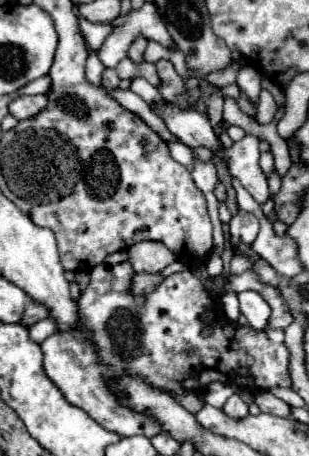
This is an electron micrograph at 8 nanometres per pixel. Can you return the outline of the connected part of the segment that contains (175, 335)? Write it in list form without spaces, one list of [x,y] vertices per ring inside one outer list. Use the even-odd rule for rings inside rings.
[[[116,251],[116,253],[108,255],[98,267],[92,269],[92,273],[90,273],[90,285],[88,285],[86,291],[82,291],[82,295],[80,295],[80,301],[78,301],[78,325],[72,327],[72,329],[68,329],[68,331],[56,331],[56,333],[50,335],[48,339],[44,339],[44,343],[40,345],[42,351],[44,351],[44,369],[46,369],[46,375],[58,385],[58,389],[66,395],[66,399],[70,399],[70,403],[74,403],[76,407],[82,407],[96,423],[102,423],[102,427],[106,427],[106,429],[110,429],[110,431],[118,431],[122,437],[132,437],[132,435],[154,437],[154,435],[158,435],[158,433],[164,431],[162,423],[160,423],[156,417],[152,417],[152,415],[148,415],[148,413],[138,413],[138,411],[126,407],[126,405],[118,399],[118,395],[112,391],[112,383],[118,381],[118,379],[124,377],[124,375],[128,375],[128,377],[140,377],[140,379],[146,381],[148,385],[152,385],[152,387],[156,387],[156,389],[162,389],[162,391],[166,391],[166,393],[170,393],[170,395],[182,395],[182,393],[186,393],[186,391],[204,391],[204,389],[208,387],[208,383],[212,383],[212,381],[234,383],[238,377],[252,377],[256,389],[260,389],[260,391],[268,391],[268,389],[272,389],[272,387],[290,387],[290,385],[292,385],[290,373],[288,373],[288,363],[290,363],[288,347],[286,347],[284,343],[274,343],[274,341],[270,341],[270,339],[266,337],[266,333],[254,331],[250,325],[242,327],[242,325],[238,325],[236,321],[226,321],[226,319],[222,319],[220,315],[216,315],[216,313],[218,313],[218,307],[214,305],[214,299],[208,295],[204,283],[202,283],[192,271],[182,271],[182,273],[174,273],[174,275],[166,277],[166,279],[158,285],[158,289],[152,291],[150,295],[132,295],[132,291],[130,291],[132,275],[134,275],[134,271],[132,271],[132,265],[130,265],[130,261],[128,261],[128,253],[126,253],[126,251]],[[206,313],[214,313],[214,315],[216,315],[216,319],[212,321],[212,333],[210,333],[208,337],[202,333],[202,329],[208,325],[206,319],[204,319]]]

